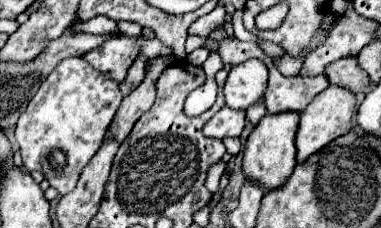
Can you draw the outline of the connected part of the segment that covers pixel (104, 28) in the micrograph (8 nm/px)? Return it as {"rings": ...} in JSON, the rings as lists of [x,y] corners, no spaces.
{"rings":[[[97,16],[89,22],[75,22],[71,28],[69,28],[71,34],[75,32],[89,32],[89,34],[121,34],[117,26],[117,22],[113,22],[111,18],[105,18],[105,16]]]}

